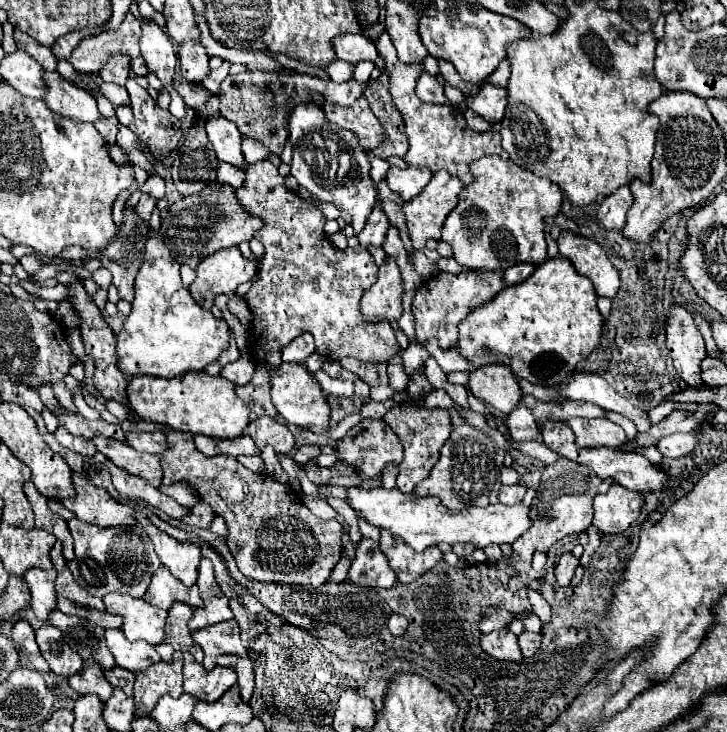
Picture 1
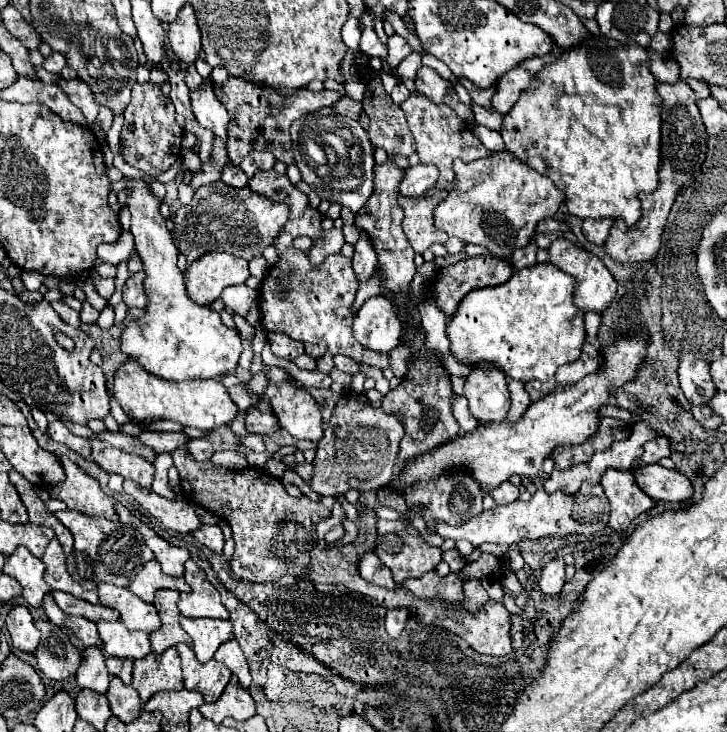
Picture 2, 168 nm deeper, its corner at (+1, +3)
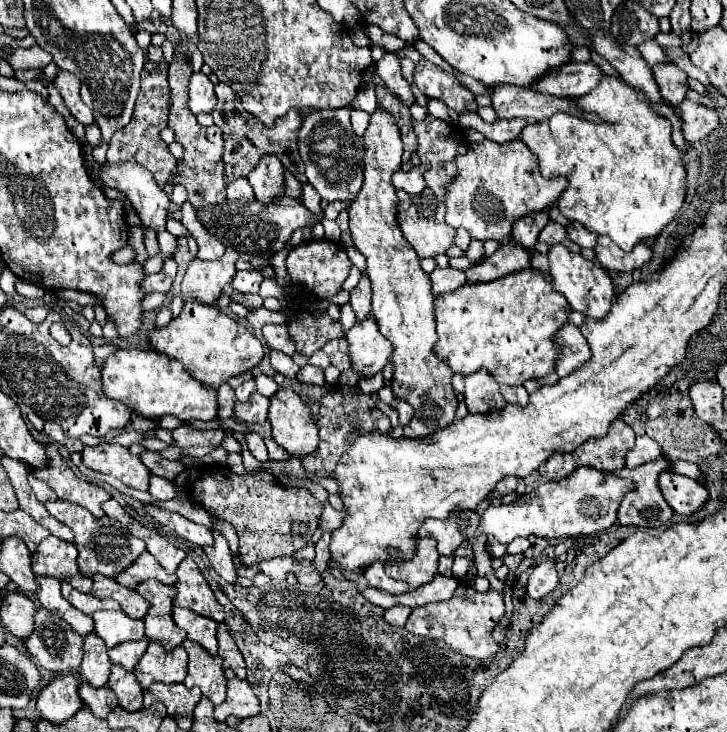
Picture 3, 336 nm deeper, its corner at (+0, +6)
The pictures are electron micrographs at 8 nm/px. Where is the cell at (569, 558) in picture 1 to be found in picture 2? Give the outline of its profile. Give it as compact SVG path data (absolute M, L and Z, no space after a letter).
M553 559L553 561L545 563L545 567L541 571L541 579L537 583L539 583L539 589L543 595L561 593L561 587L565 583L565 561Z

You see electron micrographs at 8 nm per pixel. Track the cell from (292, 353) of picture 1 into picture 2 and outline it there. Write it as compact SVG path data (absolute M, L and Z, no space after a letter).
M267 333L267 341L271 345L273 355L283 357L283 359L289 359L289 361L293 361L295 357L299 357L301 353L305 353L303 343L293 341L291 337L287 337L283 333Z

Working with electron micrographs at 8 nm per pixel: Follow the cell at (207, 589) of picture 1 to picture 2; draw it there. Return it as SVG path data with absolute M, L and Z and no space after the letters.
M193 559L185 563L185 581L191 587L191 593L181 593L177 607L185 617L215 617L227 619L227 609L221 605L219 593L207 581L203 569L197 567Z

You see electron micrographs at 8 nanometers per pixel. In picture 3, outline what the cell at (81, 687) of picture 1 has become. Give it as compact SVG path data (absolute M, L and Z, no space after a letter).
M96 634L84 636L84 658L80 664L80 674L94 688L102 688L108 682L112 662L106 652L108 648L100 636Z

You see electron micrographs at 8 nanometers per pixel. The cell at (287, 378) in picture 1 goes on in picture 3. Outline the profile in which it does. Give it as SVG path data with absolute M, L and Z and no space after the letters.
M280 388L270 400L272 438L294 456L314 454L320 438L310 406L292 388Z

